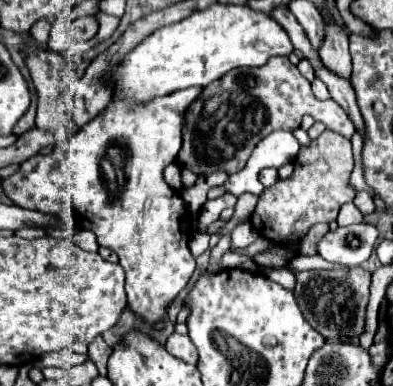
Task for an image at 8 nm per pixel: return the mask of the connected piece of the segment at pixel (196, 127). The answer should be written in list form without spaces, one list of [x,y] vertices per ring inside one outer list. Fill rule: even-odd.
[[[286,56],[270,58],[258,68],[234,68],[230,74],[218,78],[218,82],[206,86],[196,102],[188,106],[182,128],[182,148],[176,162],[194,174],[216,170],[234,174],[246,166],[254,146],[266,134],[274,130],[292,132],[300,128],[306,114],[312,114],[314,120],[324,122],[344,138],[352,138],[354,134],[354,124],[346,118],[346,112],[334,100],[318,100],[310,90],[310,82]]]

